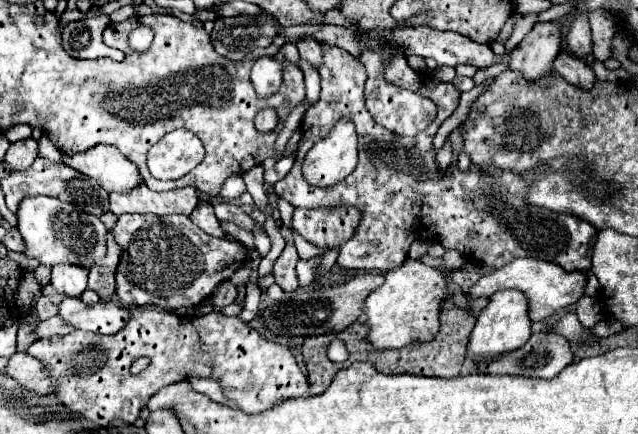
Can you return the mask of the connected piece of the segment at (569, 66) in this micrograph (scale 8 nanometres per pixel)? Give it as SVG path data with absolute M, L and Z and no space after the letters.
M565 52L559 54L559 60L555 60L555 72L559 72L569 84L581 88L581 90L591 90L597 84L597 76L591 70L591 66L587 66L583 60L569 56Z

